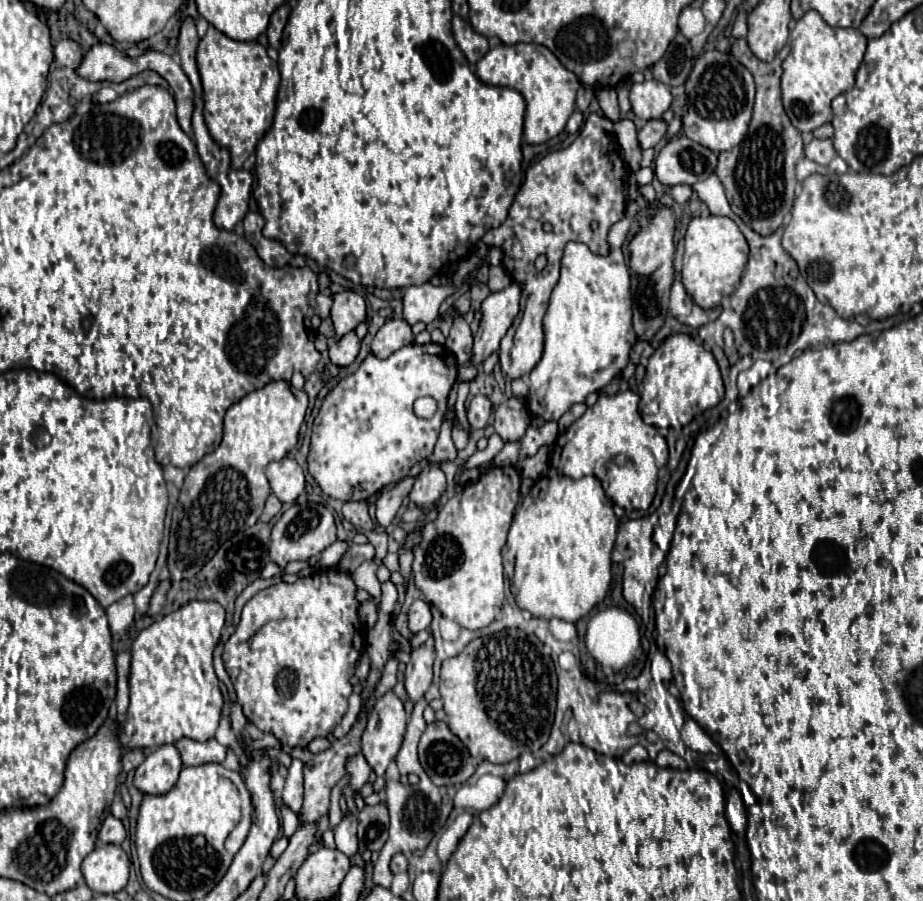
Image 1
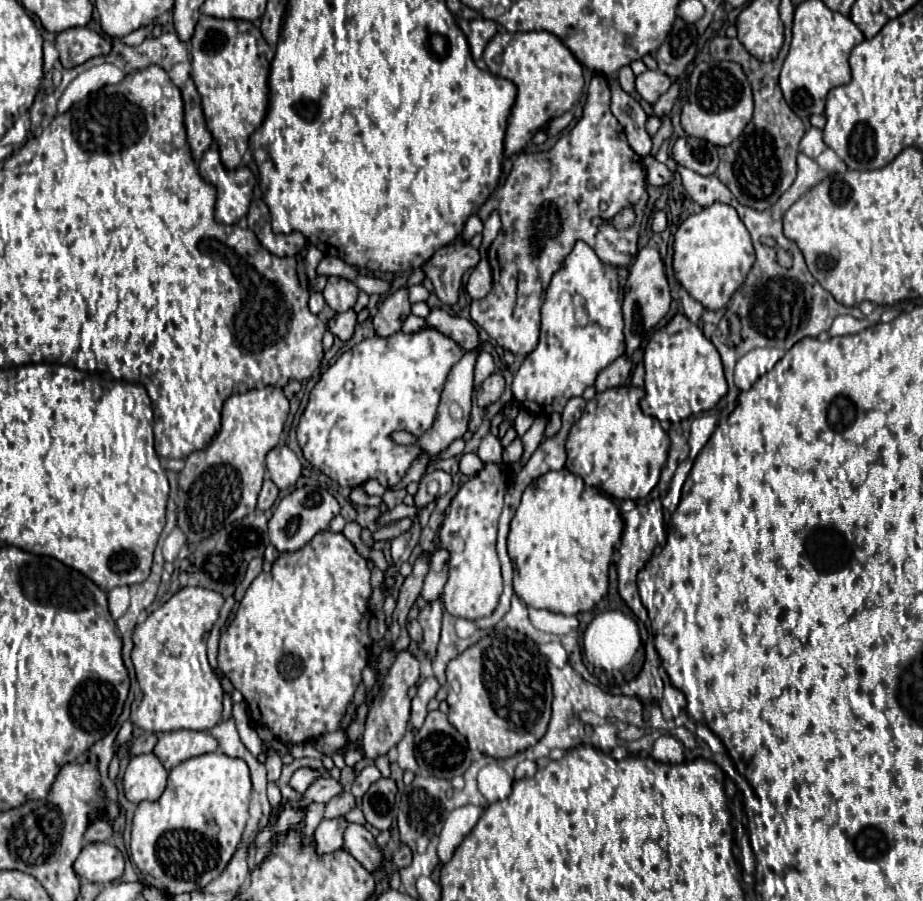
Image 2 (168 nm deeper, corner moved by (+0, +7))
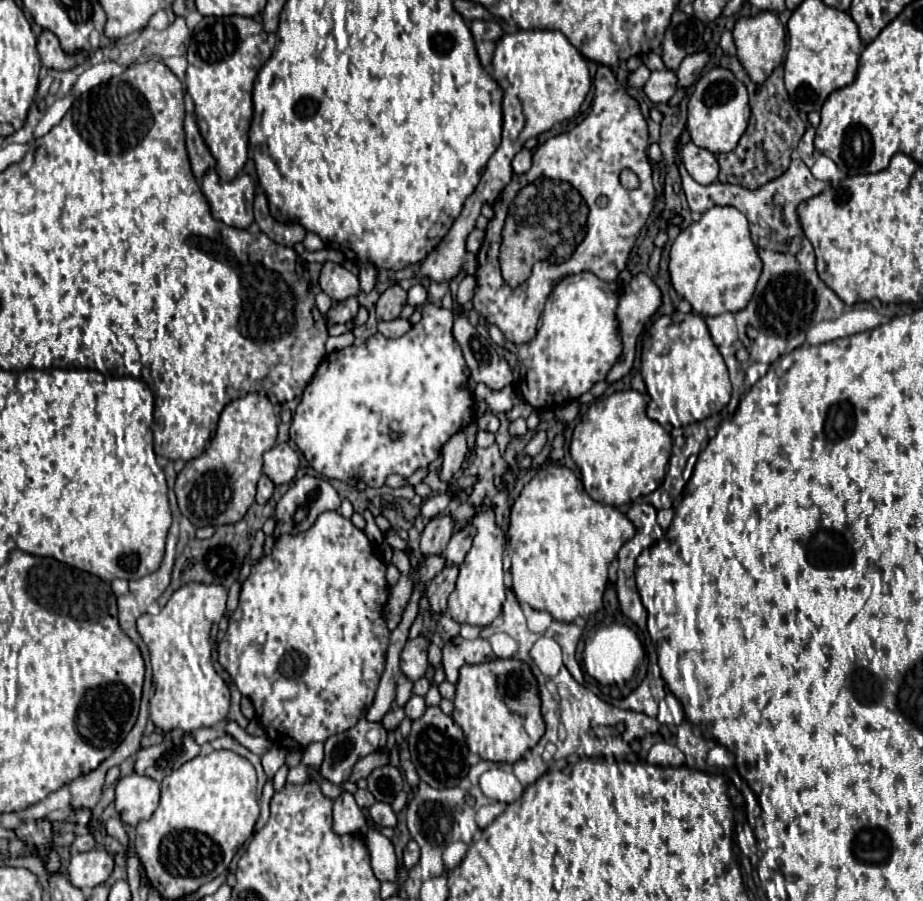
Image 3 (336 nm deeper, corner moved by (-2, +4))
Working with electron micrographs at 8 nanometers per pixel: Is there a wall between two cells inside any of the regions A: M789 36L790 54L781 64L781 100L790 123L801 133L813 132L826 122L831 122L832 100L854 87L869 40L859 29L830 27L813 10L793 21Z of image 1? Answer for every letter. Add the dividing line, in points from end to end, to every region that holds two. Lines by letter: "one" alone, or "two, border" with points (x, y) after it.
A: one

